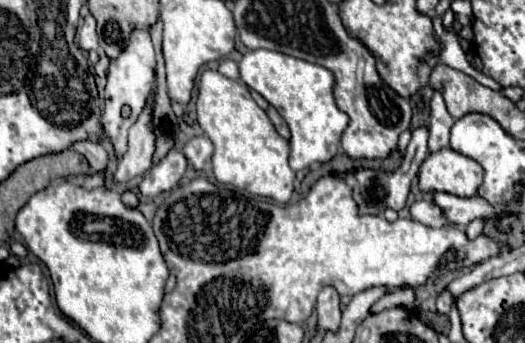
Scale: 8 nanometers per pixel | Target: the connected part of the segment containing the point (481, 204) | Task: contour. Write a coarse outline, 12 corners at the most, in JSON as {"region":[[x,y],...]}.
{"region":[[433,193],[445,217],[455,225],[491,219],[495,207],[481,197]]}

